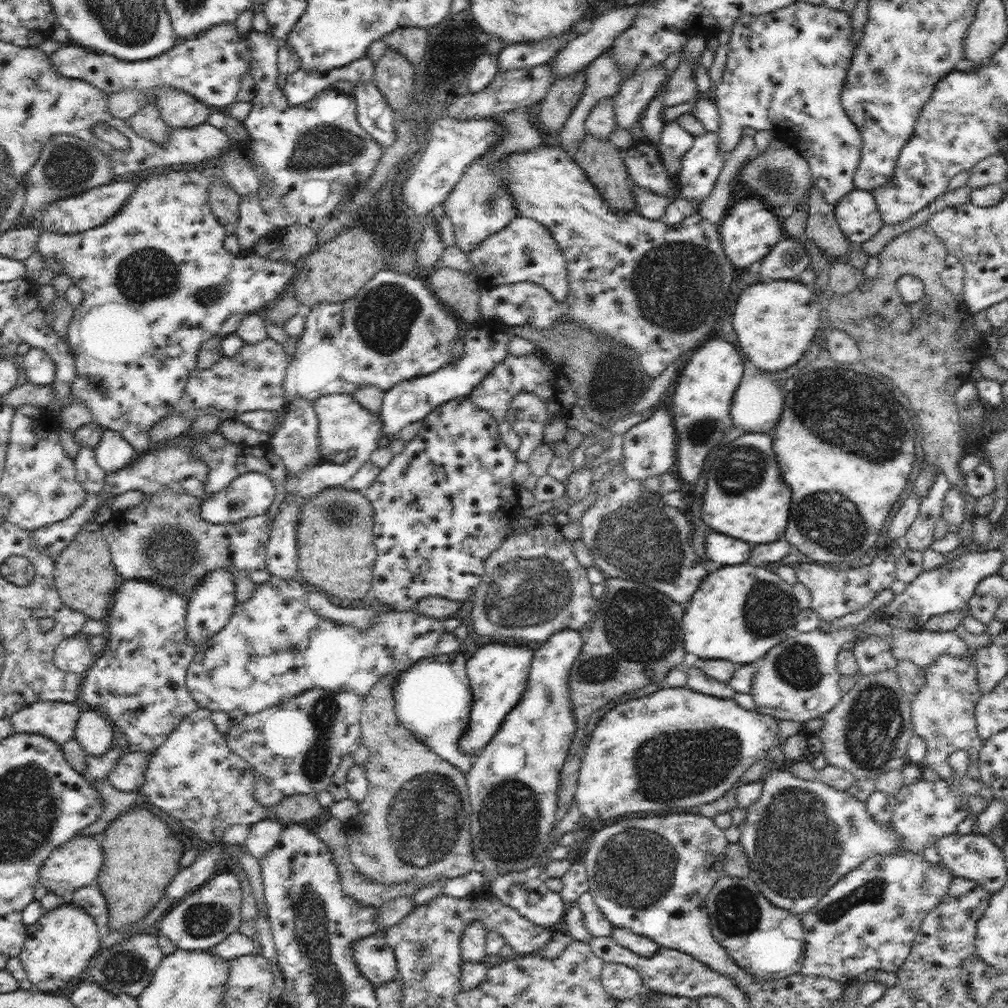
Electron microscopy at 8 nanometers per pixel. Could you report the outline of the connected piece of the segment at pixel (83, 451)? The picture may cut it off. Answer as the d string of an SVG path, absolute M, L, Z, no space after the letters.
M80 444L80 451L76 455L75 462L76 476L78 482L82 483L87 493L102 493L106 482L106 472L98 465L94 449L88 445Z

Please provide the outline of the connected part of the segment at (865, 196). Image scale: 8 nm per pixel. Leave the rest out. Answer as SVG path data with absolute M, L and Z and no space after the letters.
M854 188L843 197L835 205L834 216L845 237L859 245L870 240L883 225L873 195L862 189Z

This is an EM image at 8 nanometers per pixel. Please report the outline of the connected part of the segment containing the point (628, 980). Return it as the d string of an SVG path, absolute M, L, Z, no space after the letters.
M604 962L601 983L604 990L618 1001L631 999L644 988L640 973L619 962Z

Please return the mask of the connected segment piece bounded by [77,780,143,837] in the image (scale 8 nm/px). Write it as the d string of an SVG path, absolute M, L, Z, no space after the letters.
M90 781L92 788L96 788L96 792L100 794L100 798L104 800L104 809L100 813L100 819L94 824L87 826L84 830L80 830L77 836L84 837L104 832L105 828L112 820L116 820L122 812L134 808L134 806L143 802L140 791L132 790L132 792L124 792L118 790L114 786L108 784L108 781Z

